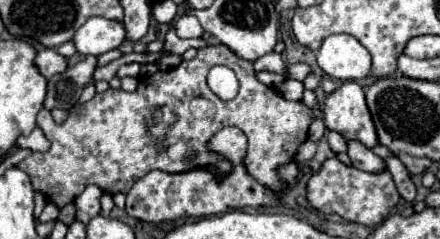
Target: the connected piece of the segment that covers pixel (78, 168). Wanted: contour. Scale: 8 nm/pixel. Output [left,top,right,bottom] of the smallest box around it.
[16,45,310,209]

